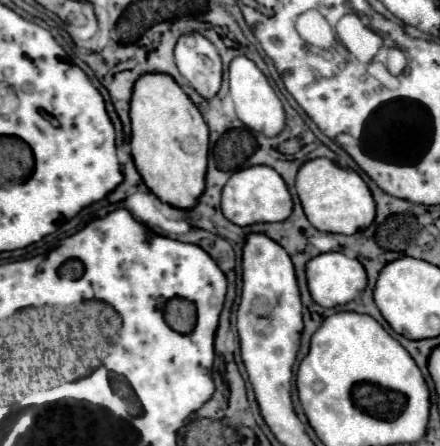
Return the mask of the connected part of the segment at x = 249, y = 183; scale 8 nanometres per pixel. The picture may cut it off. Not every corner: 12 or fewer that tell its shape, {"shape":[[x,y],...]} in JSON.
{"shape":[[269,166],[237,170],[221,208],[237,226],[283,222],[287,184]]}

